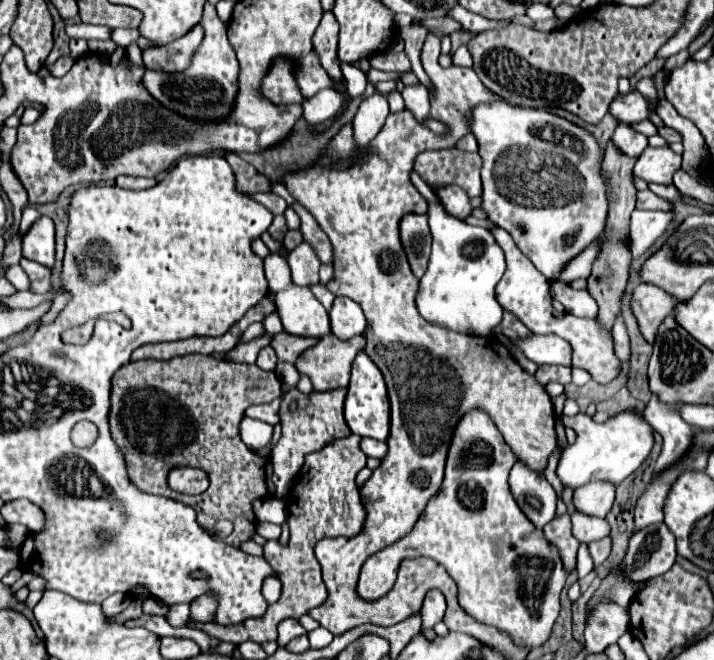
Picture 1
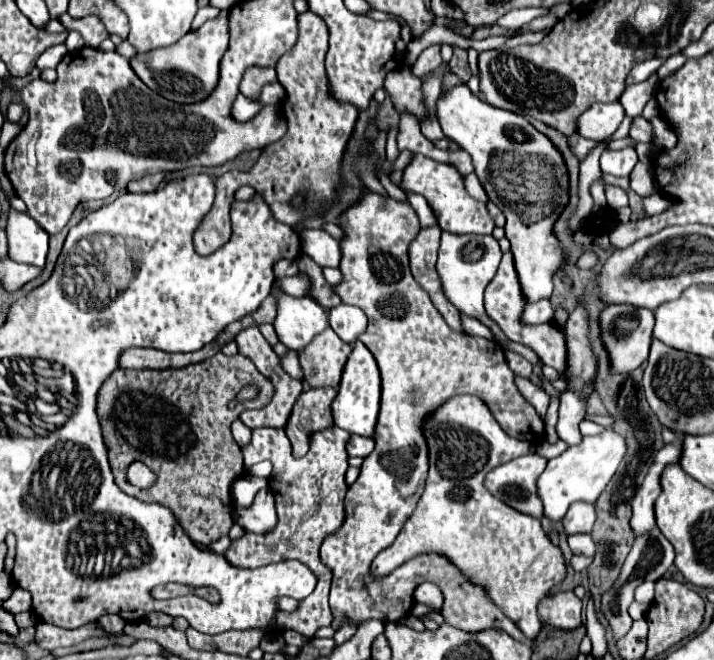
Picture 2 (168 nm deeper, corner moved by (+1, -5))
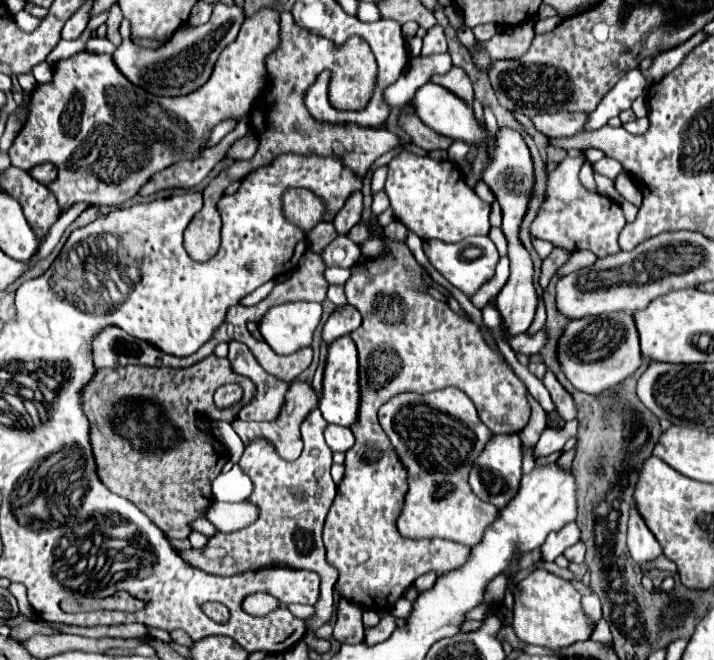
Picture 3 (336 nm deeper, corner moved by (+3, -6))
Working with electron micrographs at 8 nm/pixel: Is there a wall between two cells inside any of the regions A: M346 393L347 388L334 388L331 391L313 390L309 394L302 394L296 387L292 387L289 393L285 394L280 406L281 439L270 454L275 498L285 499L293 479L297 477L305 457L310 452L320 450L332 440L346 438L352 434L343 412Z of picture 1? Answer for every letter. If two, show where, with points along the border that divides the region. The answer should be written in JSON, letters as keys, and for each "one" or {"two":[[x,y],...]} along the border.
{"A":"one"}

